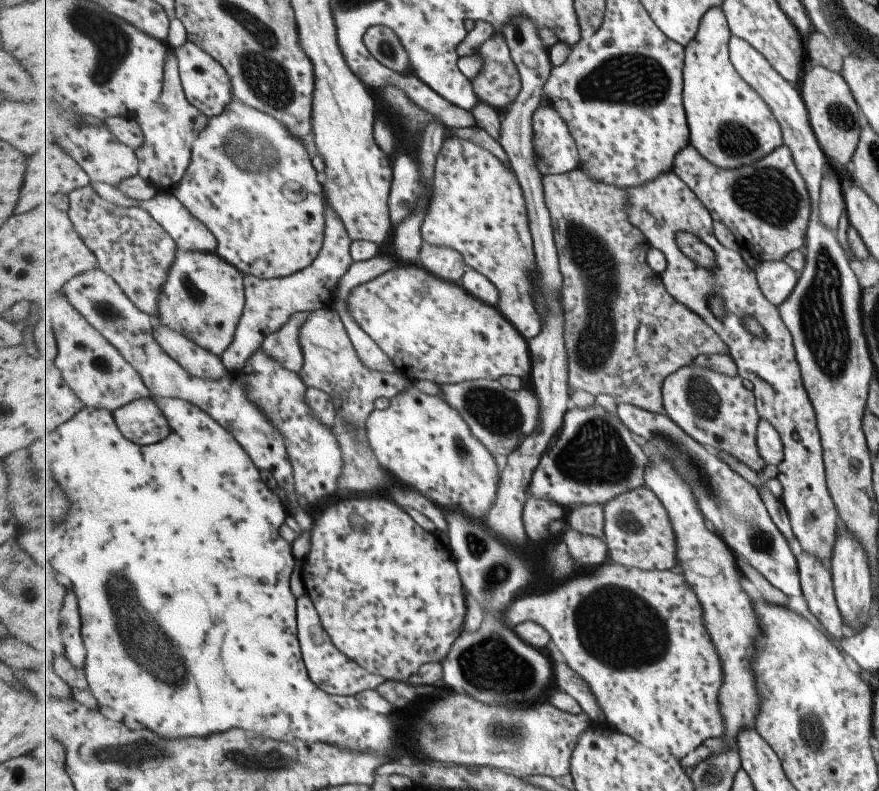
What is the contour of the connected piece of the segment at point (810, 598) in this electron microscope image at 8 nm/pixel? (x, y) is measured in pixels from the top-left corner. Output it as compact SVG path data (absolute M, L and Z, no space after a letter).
M803 551L798 557L798 566L802 578L802 596L806 598L809 612L825 632L839 642L847 632L835 605L832 574L828 564Z

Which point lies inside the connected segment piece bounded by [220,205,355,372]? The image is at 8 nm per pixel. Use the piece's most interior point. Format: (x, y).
(270, 303)

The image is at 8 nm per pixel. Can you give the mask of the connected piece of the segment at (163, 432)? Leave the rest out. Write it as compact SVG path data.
M151 397L135 400L113 414L122 434L137 445L149 446L166 440L172 434L166 414Z

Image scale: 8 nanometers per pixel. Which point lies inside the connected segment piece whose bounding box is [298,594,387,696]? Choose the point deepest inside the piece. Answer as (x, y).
(330, 668)

